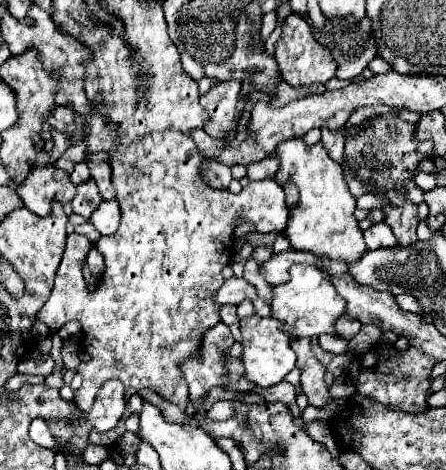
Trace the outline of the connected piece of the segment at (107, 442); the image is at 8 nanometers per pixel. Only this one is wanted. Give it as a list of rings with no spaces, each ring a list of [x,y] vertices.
[[[126,408],[118,426],[110,432],[104,432],[104,434],[98,434],[98,432],[92,432],[90,434],[90,444],[102,444],[102,446],[112,446],[116,444],[116,440],[126,432],[125,420],[132,414],[130,408]]]

